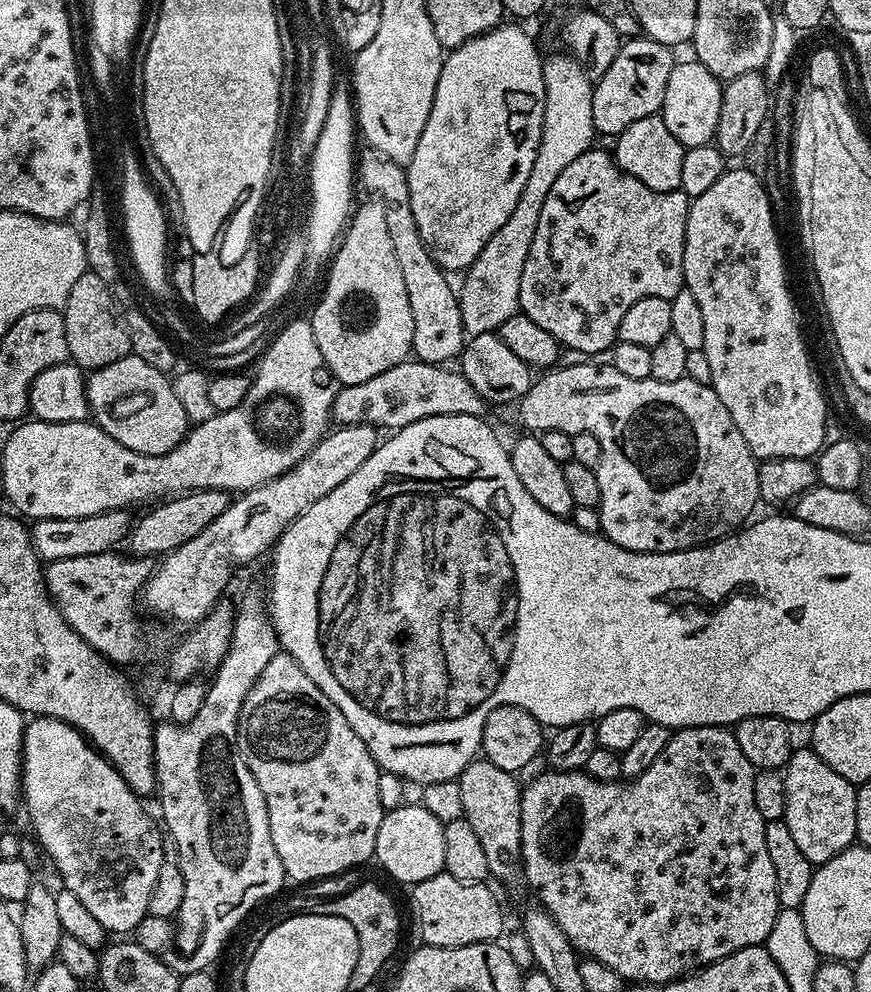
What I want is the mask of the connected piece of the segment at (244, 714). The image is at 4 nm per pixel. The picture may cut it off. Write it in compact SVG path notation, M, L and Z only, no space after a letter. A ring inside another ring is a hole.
M287 651L277 652L274 658L270 658L262 674L258 674L258 680L254 686L250 686L250 694L242 702L240 717L236 723L236 742L240 746L240 752L244 755L246 766L250 774L254 774L254 782L258 782L258 790L262 790L262 798L266 798L266 814L270 818L270 838L274 841L274 850L278 850L278 858L282 858L284 875L289 881L296 884L308 884L311 880L324 880L327 876L336 876L339 872L348 872L359 864L371 861L376 854L378 842L378 826L382 826L385 808L382 806L382 798L378 798L378 778L381 768L376 765L376 759L370 754L366 742L354 734L350 722L342 714L339 704L330 702L314 682L310 682L310 674L298 666L298 662Z

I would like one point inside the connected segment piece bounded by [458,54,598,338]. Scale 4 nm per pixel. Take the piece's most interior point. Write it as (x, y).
(491, 292)

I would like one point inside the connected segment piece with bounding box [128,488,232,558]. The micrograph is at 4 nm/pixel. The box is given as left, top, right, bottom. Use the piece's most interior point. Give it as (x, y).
(164, 528)

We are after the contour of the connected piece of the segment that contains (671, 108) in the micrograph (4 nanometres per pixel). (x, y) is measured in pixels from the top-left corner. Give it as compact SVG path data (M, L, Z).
M689 58L681 62L673 63L670 70L670 82L666 82L666 94L664 95L664 105L659 110L659 115L664 117L666 130L678 138L678 142L685 148L702 146L715 141L716 131L718 130L718 114L722 114L722 94L724 93L724 84L706 66L702 66L699 60Z

